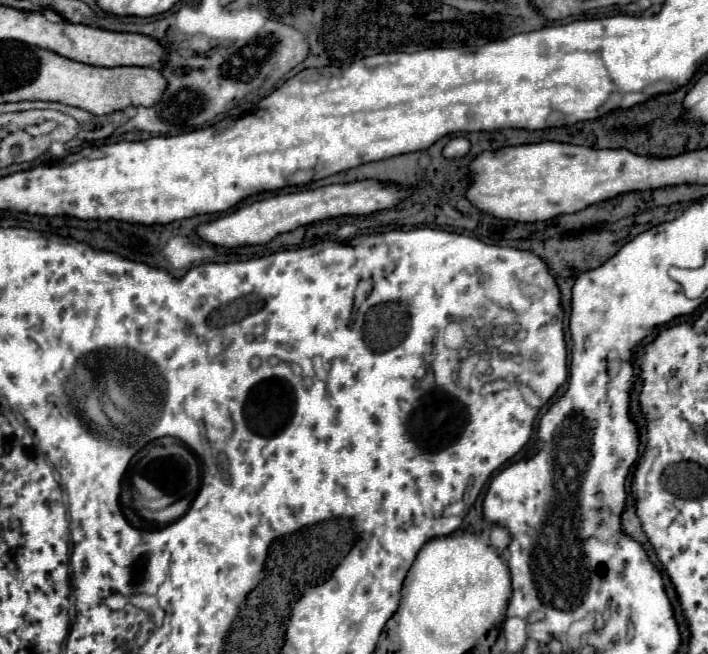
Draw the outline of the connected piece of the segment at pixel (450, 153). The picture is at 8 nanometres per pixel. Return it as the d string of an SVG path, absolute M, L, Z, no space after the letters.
M456 136L444 146L442 154L446 158L462 158L464 154L468 154L468 150L470 150L470 140L464 138L464 136Z

